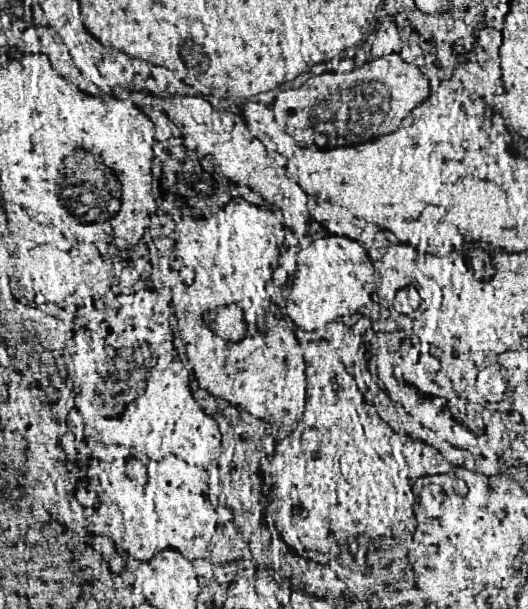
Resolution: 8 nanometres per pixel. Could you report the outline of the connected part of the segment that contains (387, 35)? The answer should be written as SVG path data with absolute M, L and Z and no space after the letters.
M385 16L379 22L376 31L376 38L372 44L373 58L380 58L390 52L398 52L398 40L400 40L400 32L395 24L394 16Z

